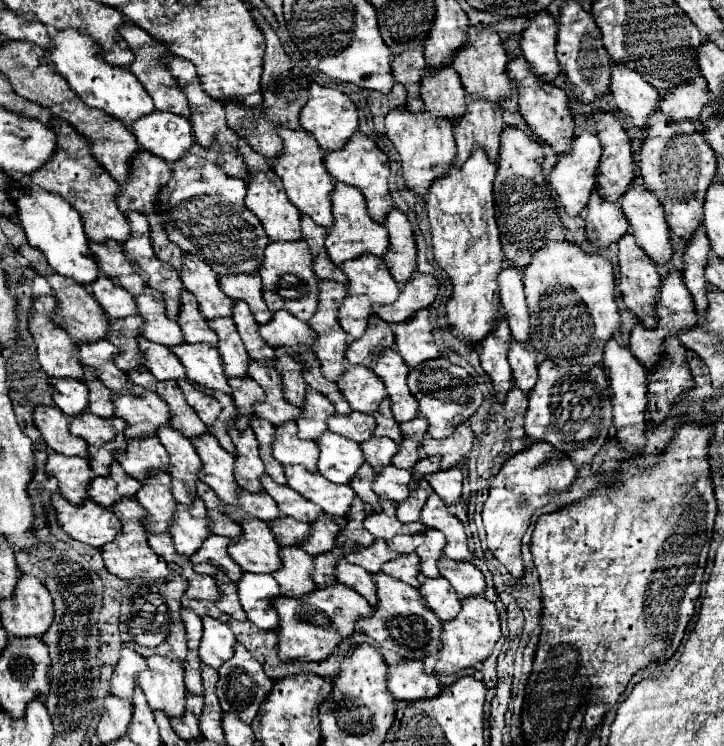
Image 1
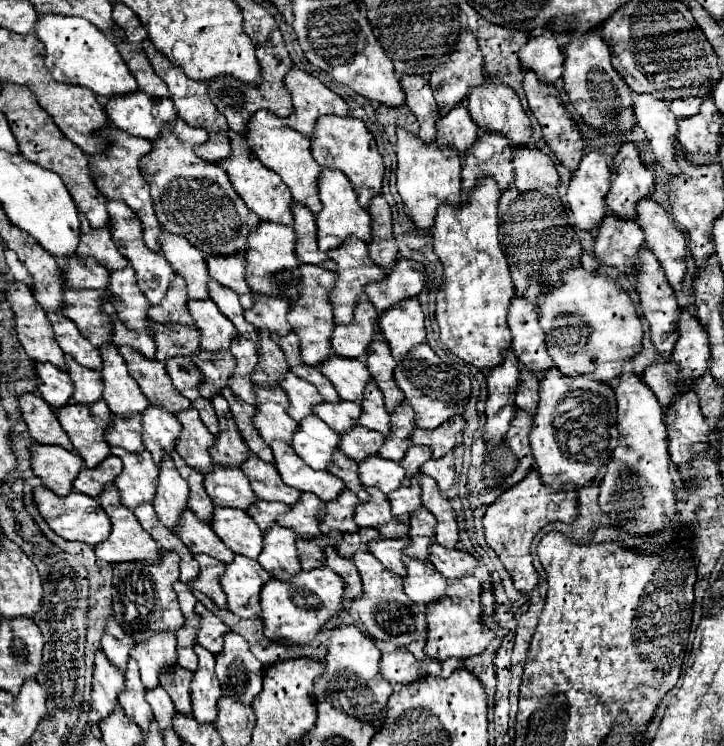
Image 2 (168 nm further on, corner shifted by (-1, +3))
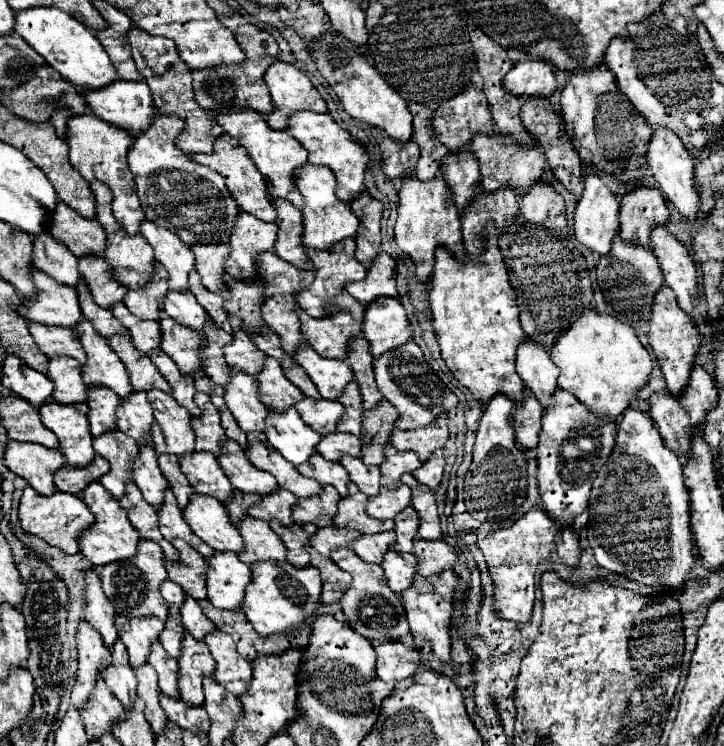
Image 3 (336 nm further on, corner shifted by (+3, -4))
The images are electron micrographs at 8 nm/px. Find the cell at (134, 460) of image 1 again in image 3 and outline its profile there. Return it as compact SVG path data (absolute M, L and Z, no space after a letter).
M89 387L87 389L87 405L89 405L89 425L93 437L103 435L107 429L115 429L115 411L119 405L117 395L107 387Z

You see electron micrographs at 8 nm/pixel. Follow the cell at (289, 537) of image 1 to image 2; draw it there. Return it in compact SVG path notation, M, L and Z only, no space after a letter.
M257 500L257 504L251 504L251 508L247 510L249 516L257 522L257 526L261 528L261 532L267 532L279 516L287 514L291 510L291 506L281 504L281 502L267 502L267 500Z

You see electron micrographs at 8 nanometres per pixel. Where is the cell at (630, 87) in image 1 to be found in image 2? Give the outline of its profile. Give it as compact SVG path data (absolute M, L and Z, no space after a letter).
M649 92L631 96L633 96L633 112L637 126L645 132L647 140L651 142L657 162L661 162L669 174L677 174L679 168L675 164L675 146L673 146L677 140L675 114L669 110L667 102L649 96Z

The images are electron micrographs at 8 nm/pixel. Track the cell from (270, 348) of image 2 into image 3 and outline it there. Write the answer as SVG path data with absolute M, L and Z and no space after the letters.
M235 329L233 341L223 347L223 355L227 359L227 365L237 367L249 375L257 375L265 363L265 355L255 349L255 343L251 341L249 333Z

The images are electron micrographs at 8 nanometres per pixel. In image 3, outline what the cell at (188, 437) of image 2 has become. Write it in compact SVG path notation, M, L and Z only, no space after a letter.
M151 389L147 391L147 399L153 407L155 423L151 431L151 441L157 453L187 453L193 451L193 429L191 415L185 407L181 407L169 393Z

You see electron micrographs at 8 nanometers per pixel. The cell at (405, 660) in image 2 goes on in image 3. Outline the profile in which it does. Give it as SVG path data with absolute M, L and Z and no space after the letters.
M401 641L375 643L375 651L377 651L377 675L385 683L395 683L411 677L421 663L417 649L407 647Z

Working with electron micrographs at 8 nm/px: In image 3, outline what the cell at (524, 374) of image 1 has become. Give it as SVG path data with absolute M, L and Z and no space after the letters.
M525 389L525 399L517 403L517 409L515 409L515 435L517 435L517 443L523 449L537 447L541 417L543 417L541 403L537 403L535 395L529 389Z

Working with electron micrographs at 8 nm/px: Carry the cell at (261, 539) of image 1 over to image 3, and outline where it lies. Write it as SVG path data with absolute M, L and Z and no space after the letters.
M193 491L189 507L183 509L183 517L191 531L215 551L243 551L241 535L237 533L237 527L229 523L225 505L217 503L217 499L209 495L197 495L197 491Z

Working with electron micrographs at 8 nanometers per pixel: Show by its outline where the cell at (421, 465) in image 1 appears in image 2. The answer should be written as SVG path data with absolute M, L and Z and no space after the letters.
M411 446L405 454L405 458L401 460L401 466L407 470L407 478L413 478L429 458L431 458L431 448Z

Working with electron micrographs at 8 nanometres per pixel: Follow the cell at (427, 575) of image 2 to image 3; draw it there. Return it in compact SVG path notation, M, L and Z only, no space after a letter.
M387 551L381 567L391 591L401 593L413 583L413 575L417 573L417 559L411 553Z

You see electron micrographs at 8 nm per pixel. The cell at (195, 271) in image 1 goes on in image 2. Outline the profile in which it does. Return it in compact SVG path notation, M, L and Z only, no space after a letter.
M161 232L161 248L171 264L171 268L185 278L187 294L193 300L209 298L209 270L203 260L203 254L191 246L183 236L173 236L169 232Z

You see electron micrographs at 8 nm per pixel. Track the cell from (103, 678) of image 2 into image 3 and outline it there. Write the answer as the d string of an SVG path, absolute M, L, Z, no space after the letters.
M85 619L77 627L77 673L75 673L75 685L71 691L71 703L75 707L81 707L83 701L91 695L97 677L101 675L99 663L109 659L109 649L105 647L101 635L97 635L97 629L91 627Z

